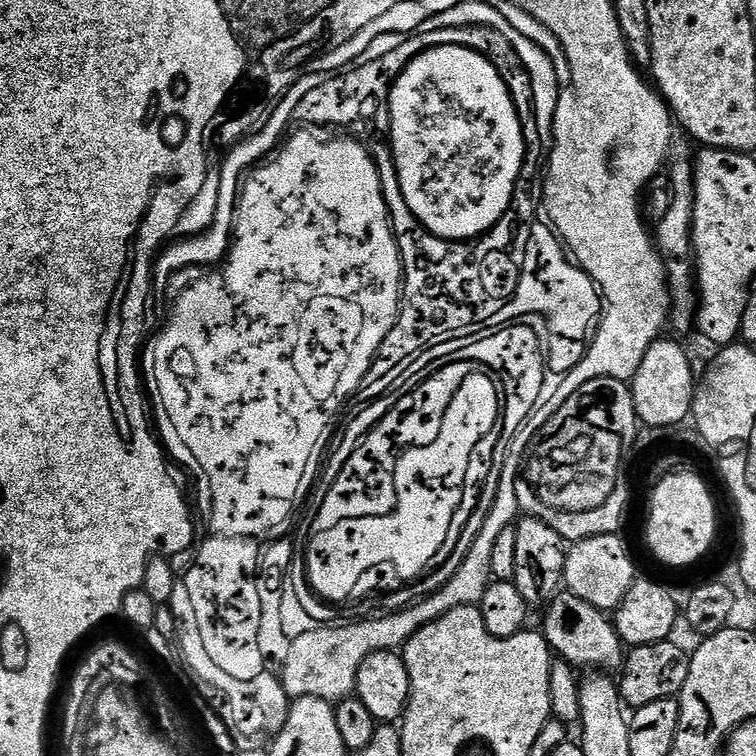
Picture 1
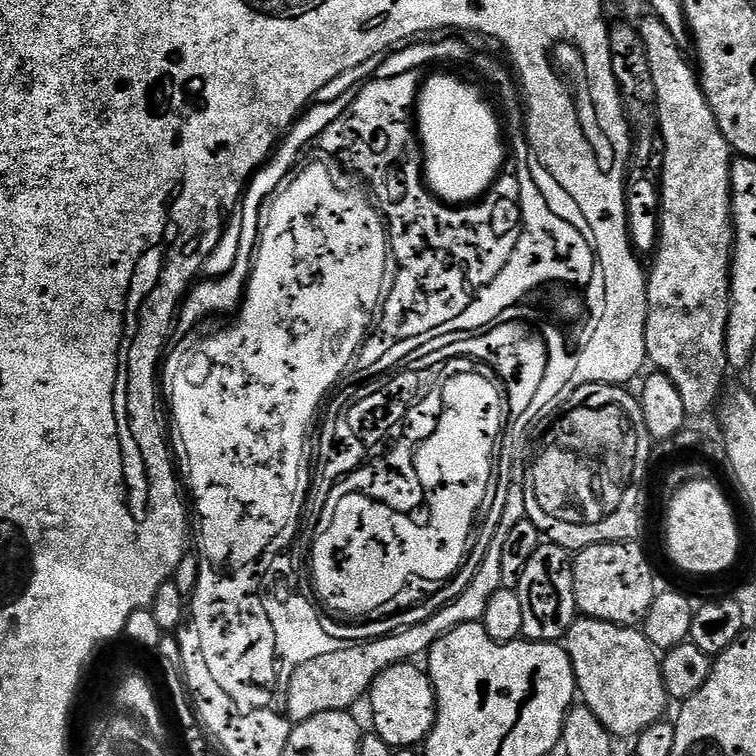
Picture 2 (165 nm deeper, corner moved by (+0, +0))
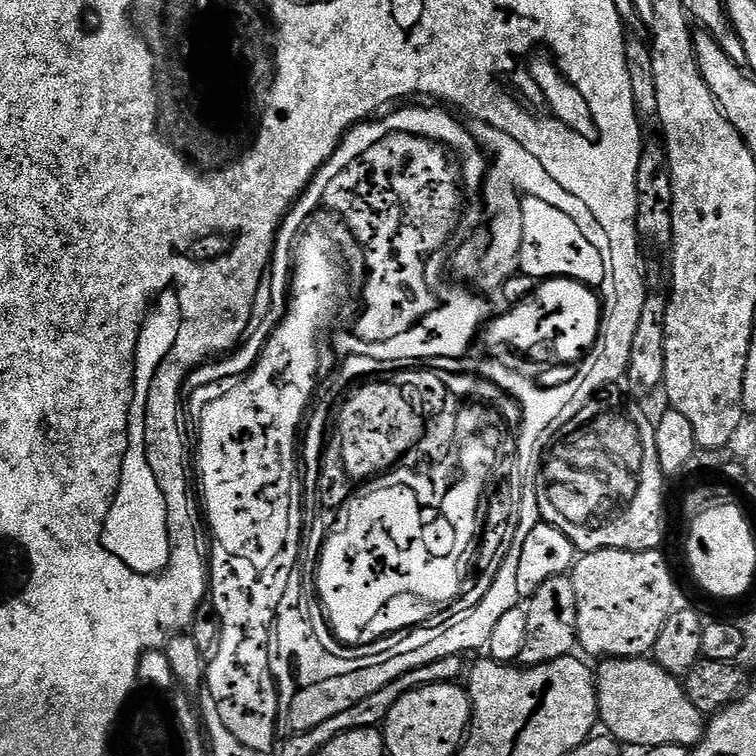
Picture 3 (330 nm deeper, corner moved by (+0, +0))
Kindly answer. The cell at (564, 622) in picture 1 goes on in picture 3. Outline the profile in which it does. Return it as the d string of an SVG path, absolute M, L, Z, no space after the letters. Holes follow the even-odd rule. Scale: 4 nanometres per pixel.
M625 656L604 658L595 669L598 720L605 724L607 735L621 745L633 744L647 750L654 746L681 744L691 749L704 735L705 713L690 702L683 683L671 672L661 668L652 658Z

